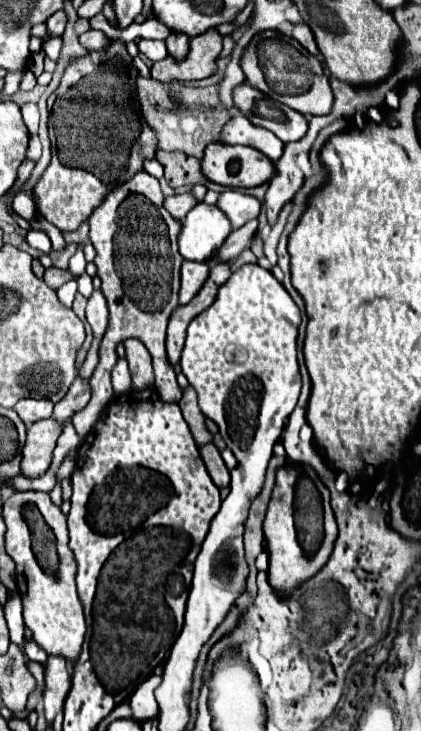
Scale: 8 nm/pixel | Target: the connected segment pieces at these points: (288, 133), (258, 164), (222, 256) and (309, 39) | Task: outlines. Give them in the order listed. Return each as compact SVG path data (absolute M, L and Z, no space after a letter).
M247 83L233 89L233 103L251 123L273 131L283 143L297 141L307 131L307 119L301 113L283 107L283 103L263 95Z
M211 143L201 159L201 173L213 183L247 189L267 183L275 167L271 159L253 147Z
M255 219L249 221L249 223L245 223L239 229L231 231L231 235L227 237L227 243L223 243L223 247L217 251L217 257L211 261L211 265L215 265L215 263L227 263L227 261L235 259L251 243L255 231L257 231L257 221Z
M293 23L293 37L315 57L319 57L319 49L315 45L315 39L313 39L313 33L311 29L305 25L305 23Z

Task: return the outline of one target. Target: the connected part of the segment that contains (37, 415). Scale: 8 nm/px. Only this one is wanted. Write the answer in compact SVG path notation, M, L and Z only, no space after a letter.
M21 399L13 409L21 415L21 421L29 427L35 421L49 419L53 413L53 403L47 399Z

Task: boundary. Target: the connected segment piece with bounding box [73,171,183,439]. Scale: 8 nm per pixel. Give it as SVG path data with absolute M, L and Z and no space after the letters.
M139 171L127 183L121 183L107 195L107 199L95 207L89 217L89 239L97 251L95 265L97 275L101 277L101 291L109 305L109 325L101 339L99 347L99 365L89 379L91 385L91 403L83 407L83 411L73 415L73 425L79 439L85 439L87 433L97 423L99 415L107 407L107 403L115 397L111 387L111 369L117 363L115 347L135 337L145 343L153 357L155 371L155 389L159 391L163 401L179 401L183 391L177 385L175 371L167 359L165 351L165 329L171 311L179 305L179 267L183 257L177 249L177 235L181 229L181 221L173 219L163 207L163 193L159 189L157 177L147 171Z

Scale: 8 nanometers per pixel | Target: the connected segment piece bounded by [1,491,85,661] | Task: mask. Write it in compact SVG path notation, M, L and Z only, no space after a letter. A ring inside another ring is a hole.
M13 491L9 495L9 499L5 499L1 515L3 515L5 525L7 525L7 533L5 533L7 555L17 565L17 587L19 587L19 595L23 599L25 625L33 631L33 639L49 655L63 655L65 659L75 661L79 657L83 637L85 637L85 617L83 617L83 607L81 607L81 601L79 601L77 589L75 589L77 563L73 559L73 551L67 545L69 537L67 537L65 515L61 513L61 509L57 505L53 505L49 493L39 493L39 491ZM25 503L35 503L39 507L41 515L45 517L47 525L53 529L53 533L57 537L59 563L57 563L53 573L43 571L39 561L31 553L31 533L29 533L29 527L23 519L23 513L21 513Z

